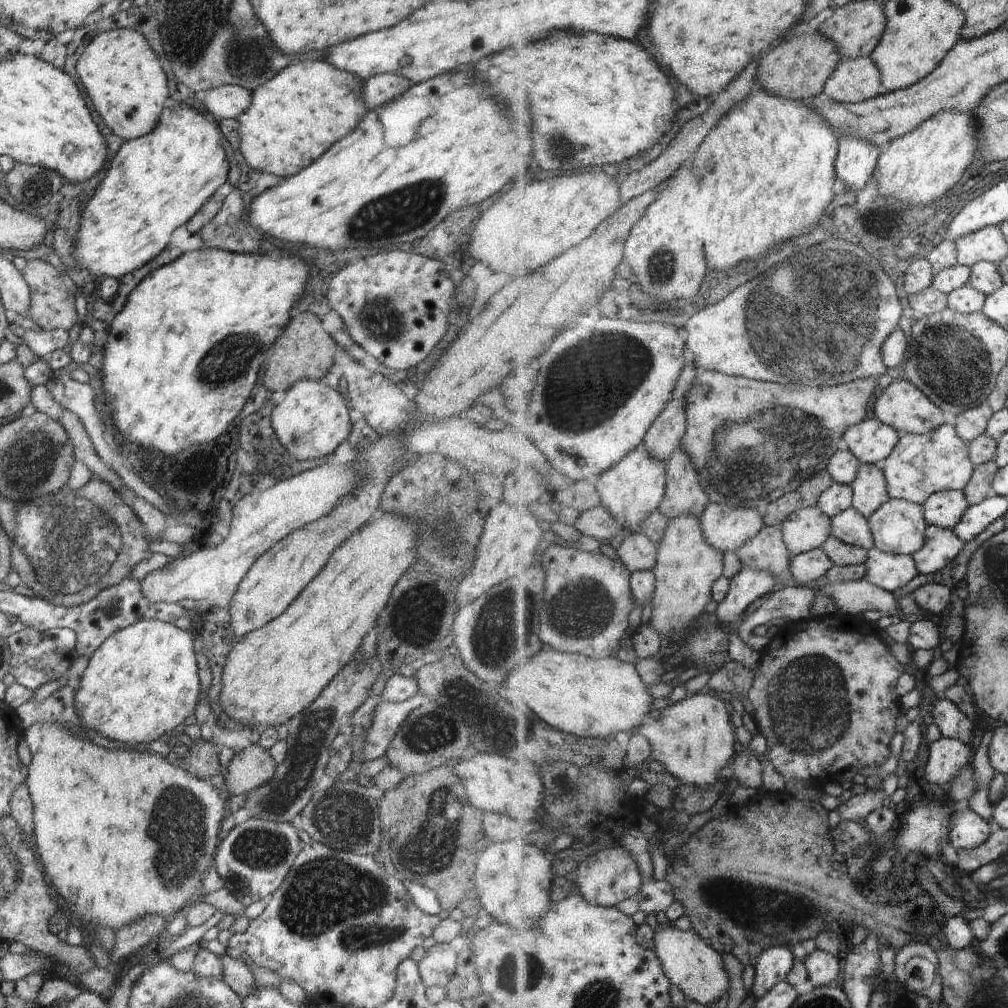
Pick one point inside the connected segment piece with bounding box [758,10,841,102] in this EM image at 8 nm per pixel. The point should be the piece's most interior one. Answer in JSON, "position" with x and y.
{"position":[805,63]}

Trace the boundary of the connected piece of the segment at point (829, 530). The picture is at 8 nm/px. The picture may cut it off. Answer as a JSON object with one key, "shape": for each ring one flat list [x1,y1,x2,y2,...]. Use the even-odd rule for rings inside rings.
{"shape":[[820,506,806,507,789,517,782,529,794,558,824,546,833,534,833,521]]}

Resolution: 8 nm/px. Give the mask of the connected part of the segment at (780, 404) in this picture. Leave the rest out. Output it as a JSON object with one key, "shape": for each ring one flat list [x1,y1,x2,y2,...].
{"shape":[[709,369,699,374,696,388,689,394,689,430,686,433,683,445,693,455,693,461,701,472,701,478,704,480,706,490,708,490,712,501,731,504,735,507,764,508,771,502,782,498,785,494,798,490,809,478,812,478,821,470,829,468,832,457,839,451,840,439,845,438,845,434,851,426,863,423,868,416,868,406,872,402,872,396,874,396,876,388,878,388,878,382,876,378,872,377,858,379,838,386,812,388,812,386,798,386,798,384,788,384,788,386,786,384,772,384,772,382,739,377,738,375,727,375]]}

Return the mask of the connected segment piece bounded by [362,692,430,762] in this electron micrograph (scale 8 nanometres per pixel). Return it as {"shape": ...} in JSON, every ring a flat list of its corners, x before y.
{"shape":[[419,692,410,700,401,703,382,701,373,712,373,721,365,736,362,760,366,762,384,756,387,746,398,732,402,721,406,720,409,714,426,700,430,699]]}

